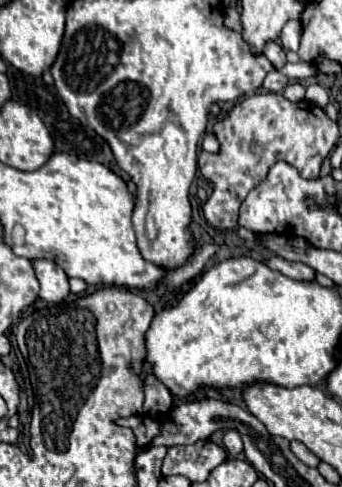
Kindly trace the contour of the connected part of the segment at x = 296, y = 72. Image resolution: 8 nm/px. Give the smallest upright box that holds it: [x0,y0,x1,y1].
[279,63,317,79]

